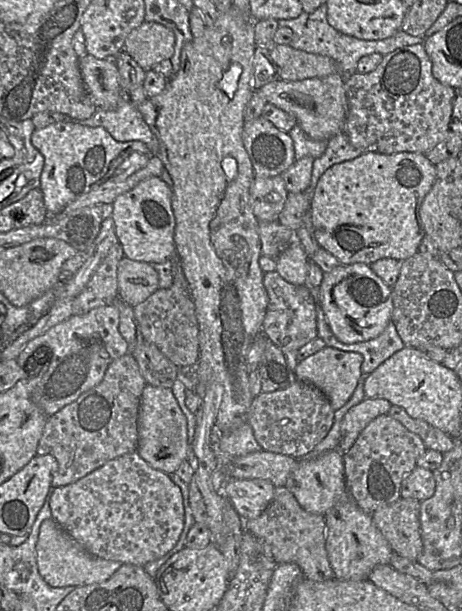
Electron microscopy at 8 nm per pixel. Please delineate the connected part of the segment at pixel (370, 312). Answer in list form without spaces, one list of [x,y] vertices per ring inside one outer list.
[[[364,263],[339,264],[325,273],[319,297],[325,318],[335,337],[342,343],[352,344],[379,336],[391,321],[391,289]]]

